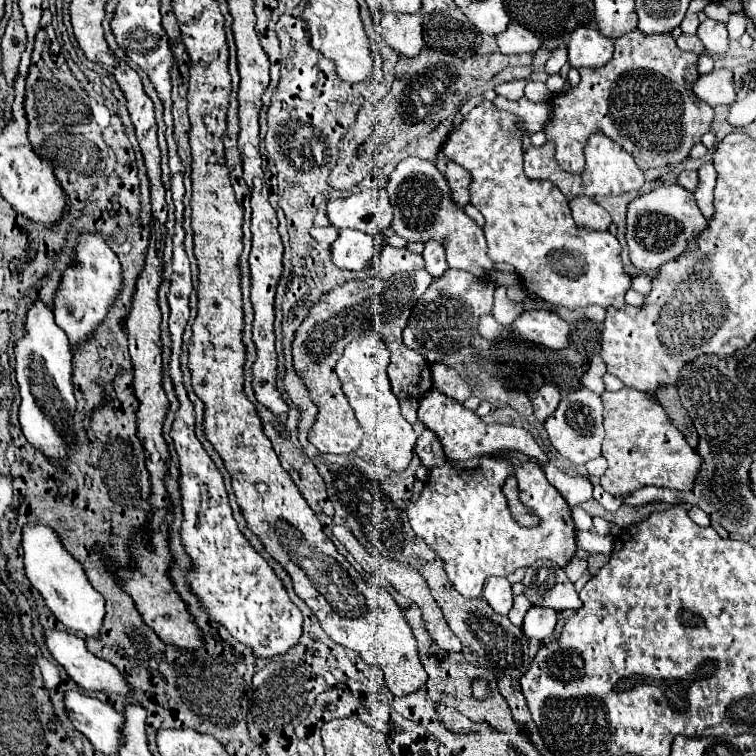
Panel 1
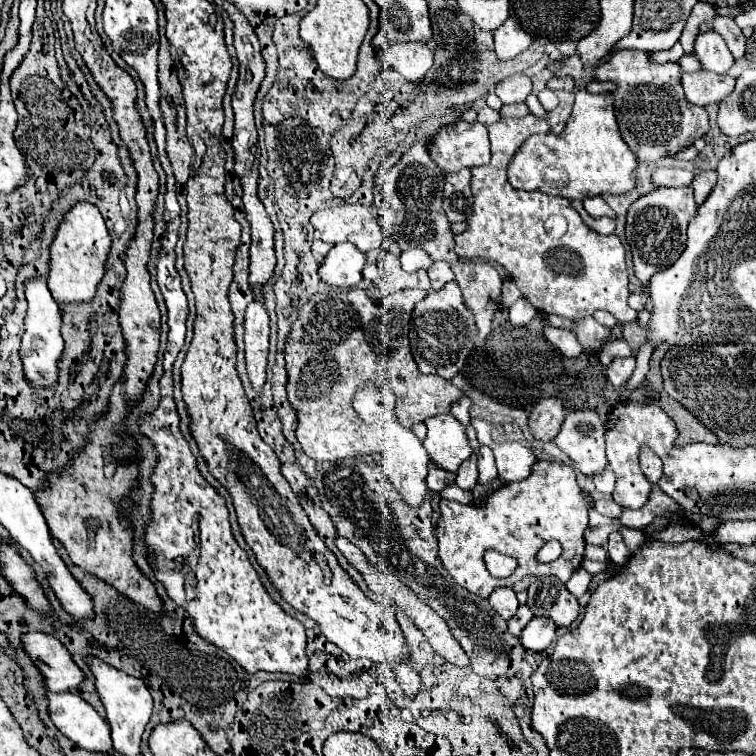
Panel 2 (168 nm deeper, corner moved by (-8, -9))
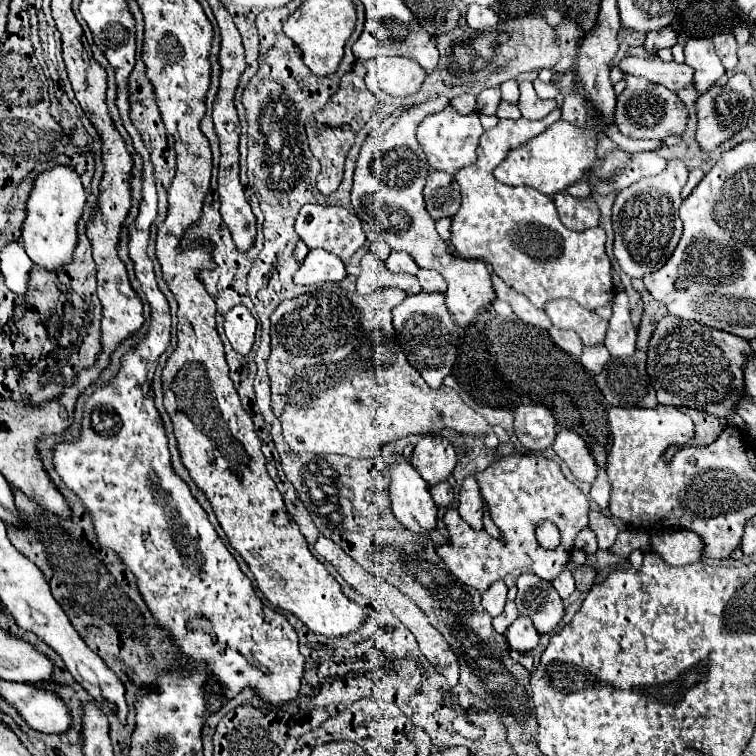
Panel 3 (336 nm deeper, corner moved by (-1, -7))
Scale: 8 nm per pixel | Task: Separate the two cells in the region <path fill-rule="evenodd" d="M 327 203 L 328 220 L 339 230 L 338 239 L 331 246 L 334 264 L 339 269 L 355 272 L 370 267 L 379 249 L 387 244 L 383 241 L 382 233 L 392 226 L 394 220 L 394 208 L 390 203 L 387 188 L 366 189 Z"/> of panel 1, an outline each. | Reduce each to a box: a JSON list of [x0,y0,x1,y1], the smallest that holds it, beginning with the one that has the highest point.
[[327,188,394,235],[331,229,386,272]]

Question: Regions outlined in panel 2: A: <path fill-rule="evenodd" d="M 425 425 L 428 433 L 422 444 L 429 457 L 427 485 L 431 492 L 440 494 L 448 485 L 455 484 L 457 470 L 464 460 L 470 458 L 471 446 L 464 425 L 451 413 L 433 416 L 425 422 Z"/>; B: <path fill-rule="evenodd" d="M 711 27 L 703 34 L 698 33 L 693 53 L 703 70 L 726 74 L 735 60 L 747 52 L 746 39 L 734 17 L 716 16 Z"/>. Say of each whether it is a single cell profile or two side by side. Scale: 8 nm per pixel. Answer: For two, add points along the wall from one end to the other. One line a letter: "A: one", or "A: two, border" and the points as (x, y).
A: two, border (429, 462), (431, 461), (441, 469), (456, 473)
B: two, border (711, 28), (722, 38), (734, 60)

